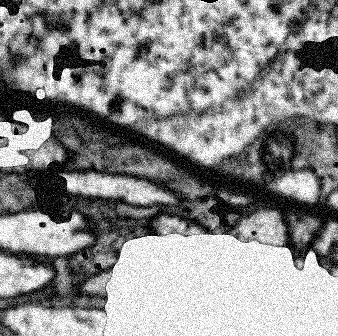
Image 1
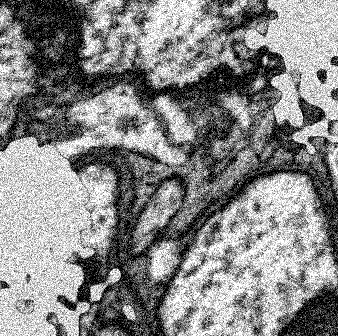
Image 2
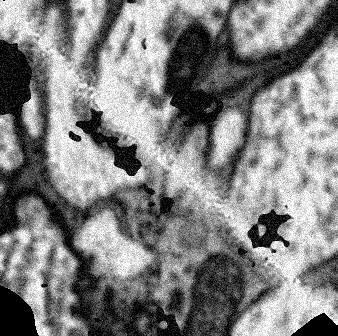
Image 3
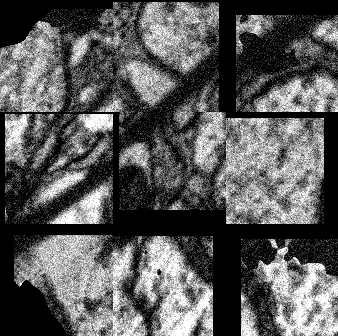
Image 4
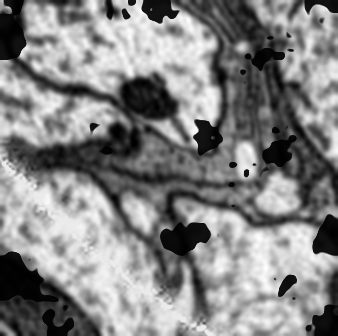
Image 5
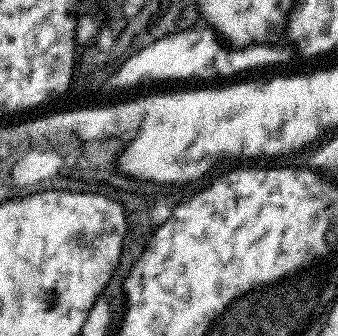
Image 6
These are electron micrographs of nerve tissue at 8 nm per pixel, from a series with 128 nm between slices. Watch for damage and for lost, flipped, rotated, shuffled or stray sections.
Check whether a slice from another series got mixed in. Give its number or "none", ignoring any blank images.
1

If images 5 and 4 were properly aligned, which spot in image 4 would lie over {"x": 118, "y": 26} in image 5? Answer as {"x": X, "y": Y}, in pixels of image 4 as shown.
{"x": 88, "y": 273}

